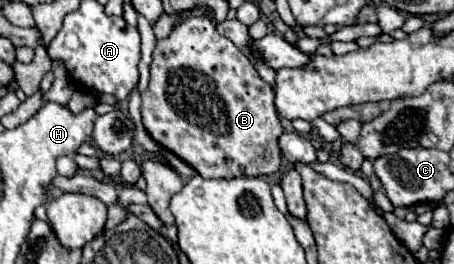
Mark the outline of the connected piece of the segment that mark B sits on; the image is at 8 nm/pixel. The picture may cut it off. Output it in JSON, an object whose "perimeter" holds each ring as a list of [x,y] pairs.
{"perimeter":[[[185,18],[171,30],[167,38],[157,40],[153,48],[153,60],[149,64],[149,74],[149,86],[141,94],[143,126],[159,146],[187,162],[199,172],[199,176],[267,176],[279,170],[281,150],[277,146],[277,138],[283,134],[283,126],[273,104],[273,88],[259,78],[255,66],[231,40],[219,36],[215,24],[209,18]]]}

